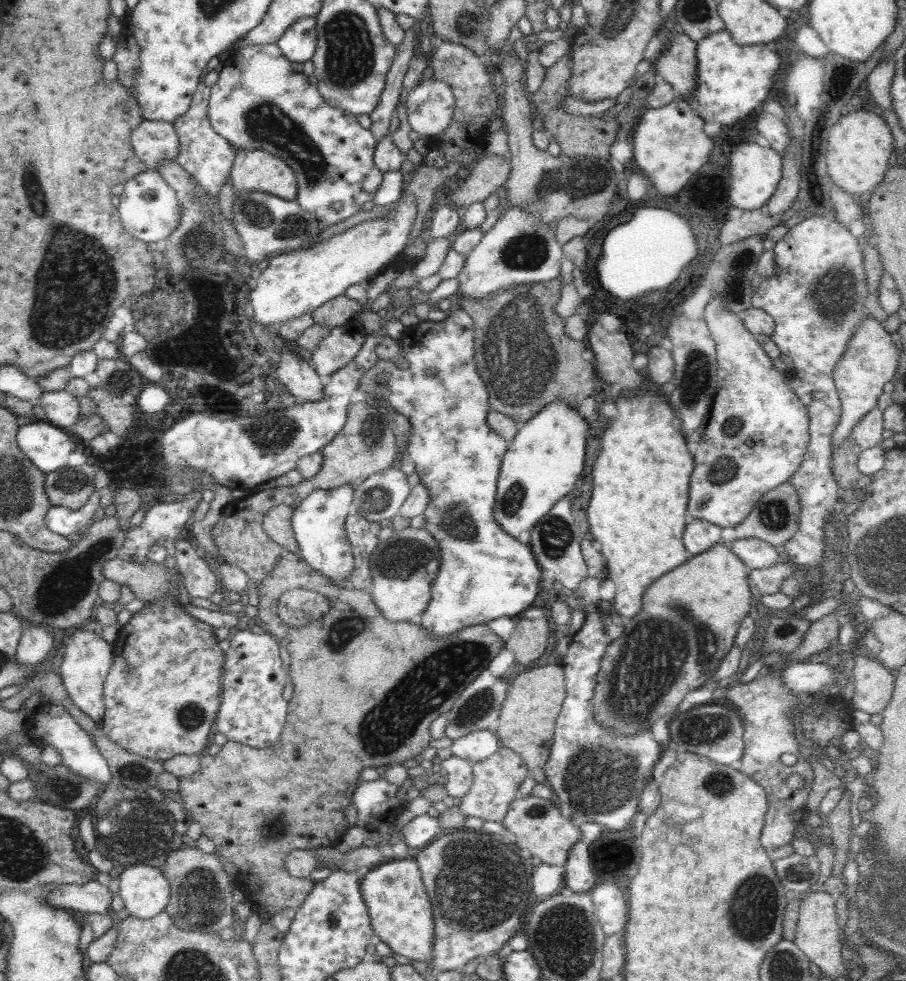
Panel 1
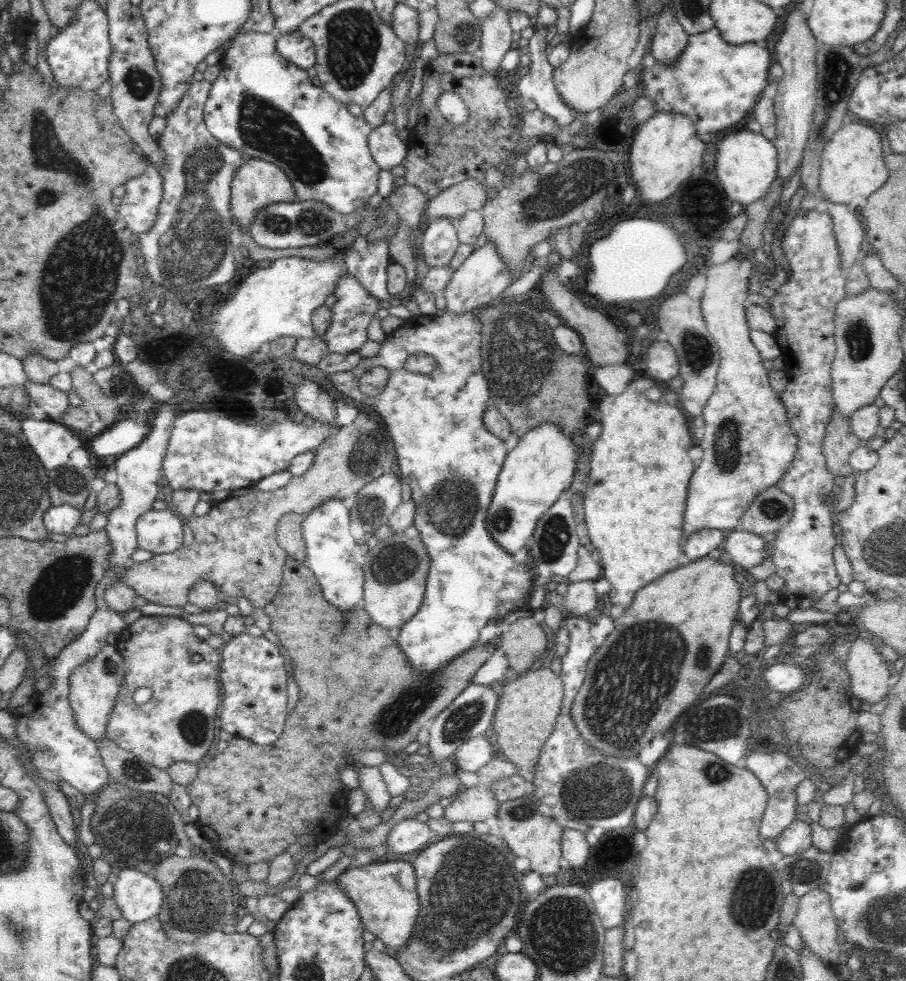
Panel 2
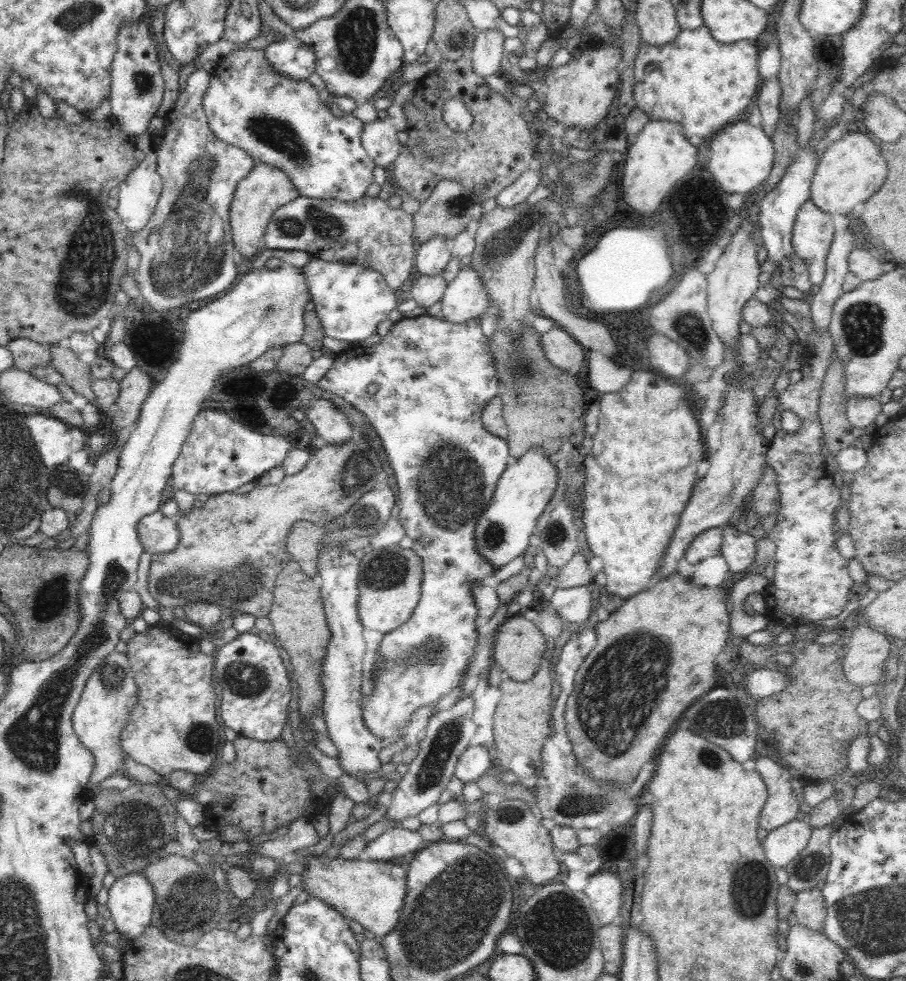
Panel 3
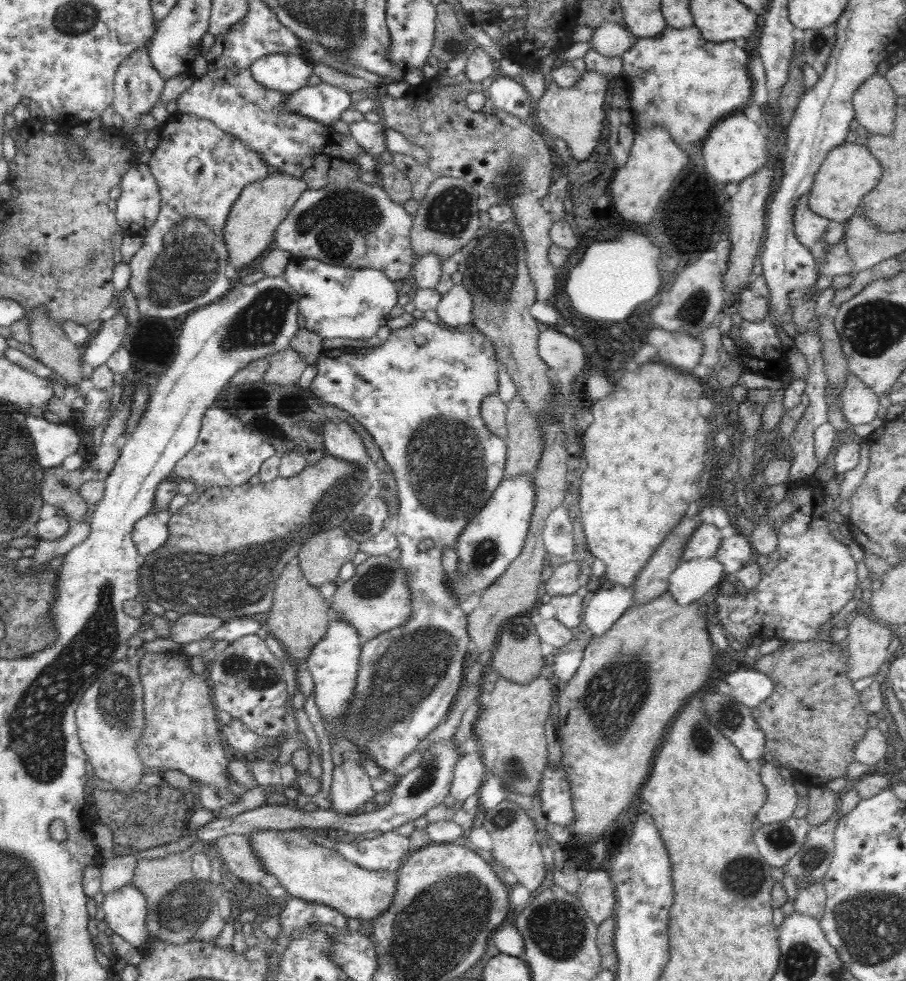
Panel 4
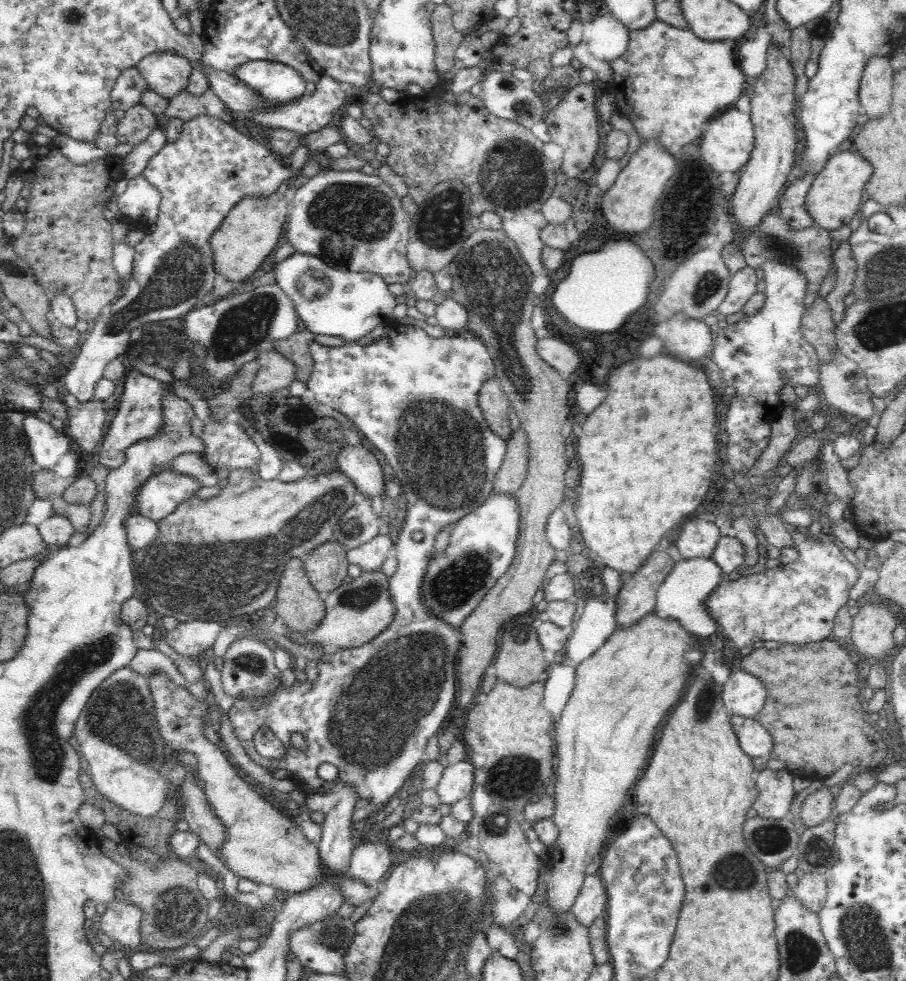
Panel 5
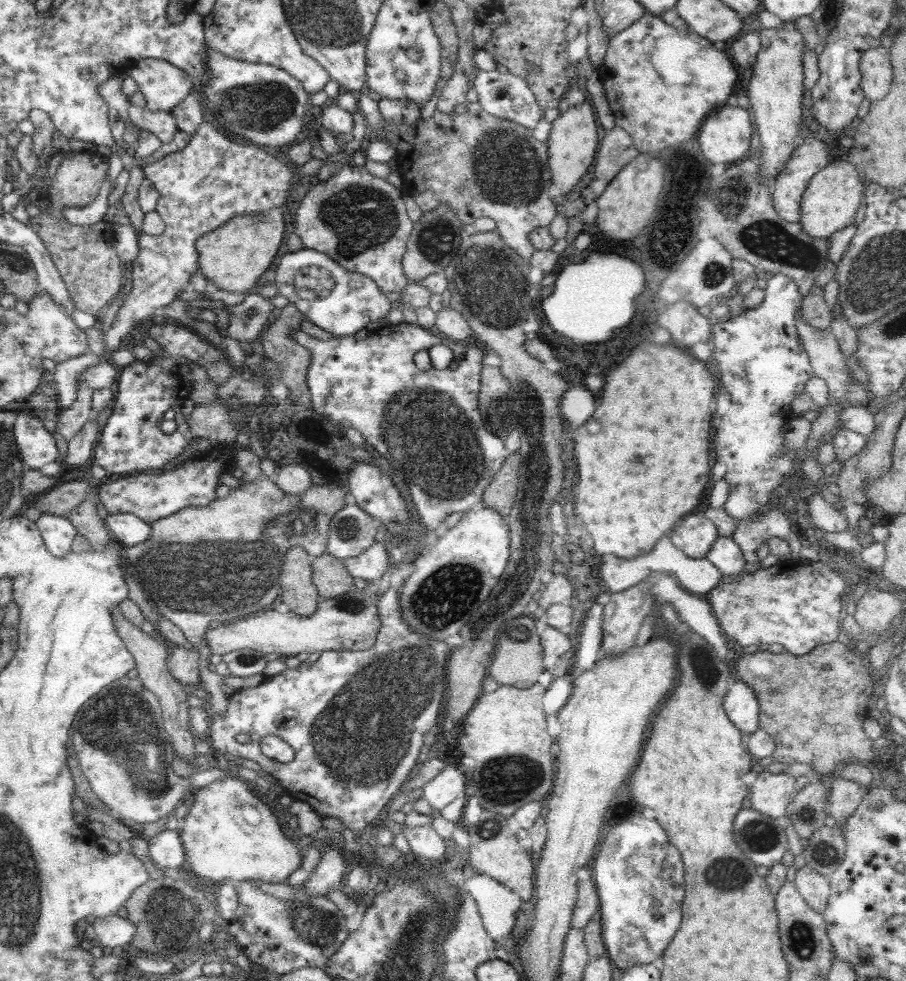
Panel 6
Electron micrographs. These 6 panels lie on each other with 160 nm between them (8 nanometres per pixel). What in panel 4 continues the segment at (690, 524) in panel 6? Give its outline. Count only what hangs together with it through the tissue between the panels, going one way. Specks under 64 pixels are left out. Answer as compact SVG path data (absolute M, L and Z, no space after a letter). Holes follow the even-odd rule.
M700 523L686 543L681 556L682 560L715 558L723 537L722 529L716 527L713 523Z

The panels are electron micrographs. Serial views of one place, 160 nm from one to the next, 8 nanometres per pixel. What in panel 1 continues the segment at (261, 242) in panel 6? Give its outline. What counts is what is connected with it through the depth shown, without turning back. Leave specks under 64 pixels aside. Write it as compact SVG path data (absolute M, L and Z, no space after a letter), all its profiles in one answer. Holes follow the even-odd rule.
M237 150L228 179L236 196L238 192L257 190L294 201L298 194L293 168L264 150Z

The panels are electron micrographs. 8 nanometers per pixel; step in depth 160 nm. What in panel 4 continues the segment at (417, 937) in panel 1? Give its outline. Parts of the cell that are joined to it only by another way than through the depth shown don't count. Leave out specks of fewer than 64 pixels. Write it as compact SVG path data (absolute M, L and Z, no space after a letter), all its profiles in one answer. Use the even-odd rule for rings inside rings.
M294 829L256 832L249 842L266 873L276 877L278 885L291 897L325 904L338 909L344 916L374 922L390 908L396 896L398 872L360 868L329 845L320 846L311 837L305 837Z

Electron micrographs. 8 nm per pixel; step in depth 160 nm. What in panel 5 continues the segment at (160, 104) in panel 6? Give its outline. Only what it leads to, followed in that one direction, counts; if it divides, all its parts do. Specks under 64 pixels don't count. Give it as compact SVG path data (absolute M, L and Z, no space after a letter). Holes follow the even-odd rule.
M171 50L145 56L135 67L147 80L150 90L169 100L185 90L192 70L192 64L185 56Z

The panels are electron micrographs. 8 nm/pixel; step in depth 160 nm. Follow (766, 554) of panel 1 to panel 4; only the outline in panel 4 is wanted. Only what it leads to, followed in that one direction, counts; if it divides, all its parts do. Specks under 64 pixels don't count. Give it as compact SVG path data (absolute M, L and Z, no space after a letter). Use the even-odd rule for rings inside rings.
M739 533L723 537L715 559L723 564L726 577L738 572L751 562L754 550L749 539Z

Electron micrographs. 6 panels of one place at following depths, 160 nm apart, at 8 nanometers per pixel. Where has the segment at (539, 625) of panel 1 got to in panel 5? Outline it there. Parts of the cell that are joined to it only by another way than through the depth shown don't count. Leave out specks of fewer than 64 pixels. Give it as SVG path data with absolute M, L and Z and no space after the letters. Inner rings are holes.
M517 614L500 626L500 634L496 638L499 649L492 662L496 668L496 676L512 686L526 688L537 682L546 672L544 667L543 646L538 639L537 629L532 626L533 619L529 614Z

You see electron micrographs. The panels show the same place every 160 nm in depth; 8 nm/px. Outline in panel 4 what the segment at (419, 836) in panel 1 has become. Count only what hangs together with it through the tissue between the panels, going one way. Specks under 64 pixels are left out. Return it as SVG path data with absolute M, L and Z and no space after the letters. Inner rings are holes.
M395 831L384 832L372 840L356 842L328 840L328 845L347 860L368 870L390 869L404 860L408 851L414 851L409 836L402 836Z

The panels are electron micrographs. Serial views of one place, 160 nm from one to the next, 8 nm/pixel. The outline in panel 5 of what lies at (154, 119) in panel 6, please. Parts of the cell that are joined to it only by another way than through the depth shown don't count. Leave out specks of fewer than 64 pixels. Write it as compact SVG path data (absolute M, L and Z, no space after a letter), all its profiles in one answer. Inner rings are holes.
M206 88L198 96L192 96L187 90L182 90L170 99L163 111L163 117L157 121L156 133L163 135L172 118L180 118L186 122L198 116L213 117L228 124L233 120L230 110L220 99L214 97L212 89Z

